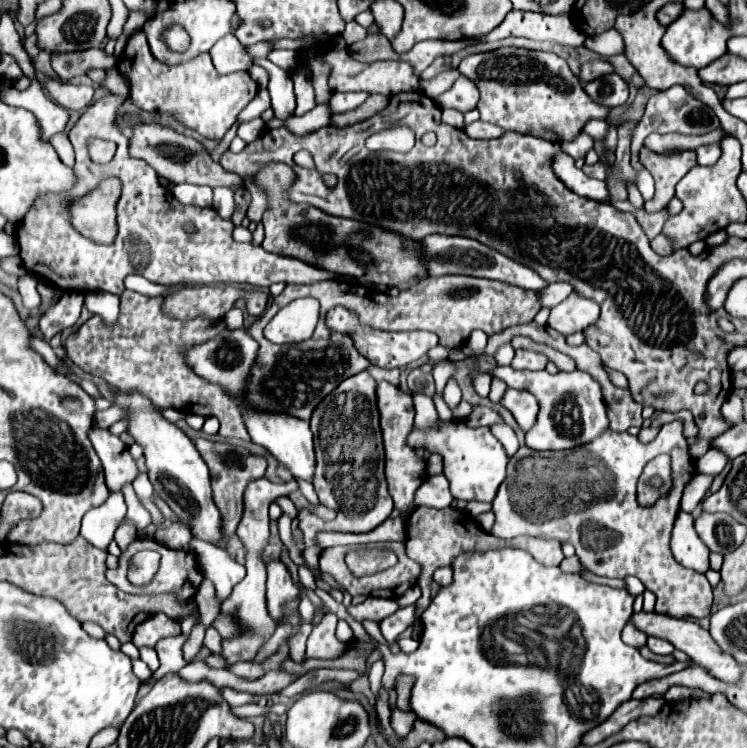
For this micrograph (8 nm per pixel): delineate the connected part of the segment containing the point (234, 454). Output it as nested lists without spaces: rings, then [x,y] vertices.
[[[198,438],[198,440],[194,440],[194,444],[196,444],[196,450],[200,452],[200,456],[204,458],[206,466],[210,468],[212,498],[214,498],[214,504],[218,506],[218,510],[220,510],[222,532],[224,532],[224,538],[228,540],[230,534],[236,532],[236,526],[242,518],[242,510],[244,510],[242,494],[244,494],[250,480],[256,480],[256,478],[264,476],[266,458],[252,454],[248,448],[230,446],[230,444],[216,444],[216,442],[210,442],[206,438]]]

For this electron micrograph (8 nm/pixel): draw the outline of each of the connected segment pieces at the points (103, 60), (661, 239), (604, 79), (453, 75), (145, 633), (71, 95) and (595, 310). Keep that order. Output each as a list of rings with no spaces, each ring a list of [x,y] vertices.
[[[100,48],[80,50],[80,52],[66,52],[66,54],[50,54],[52,68],[62,78],[72,78],[78,74],[86,74],[88,68],[112,68],[116,56],[106,56]]]
[[[658,234],[658,236],[650,242],[650,246],[652,246],[658,254],[662,254],[662,256],[664,256],[664,254],[672,254],[672,244],[668,242],[666,236],[660,236],[660,234]]]
[[[616,72],[586,82],[584,90],[588,92],[588,96],[592,96],[592,100],[608,108],[622,106],[628,100],[628,84]]]
[[[456,68],[444,70],[444,72],[440,72],[438,76],[434,76],[434,78],[430,78],[430,80],[420,80],[420,90],[422,90],[426,96],[430,96],[432,100],[436,100],[442,92],[446,92],[446,90],[456,82],[458,76],[460,76],[460,72],[458,72]]]
[[[154,614],[136,626],[132,642],[138,648],[142,646],[154,648],[158,640],[168,638],[168,636],[178,636],[178,634],[180,634],[180,624],[176,624],[176,620],[168,618],[166,614]]]
[[[48,82],[48,92],[54,102],[68,110],[80,110],[90,104],[94,88],[92,86],[74,86],[74,84],[62,84],[62,82]]]
[[[572,292],[564,302],[560,302],[550,310],[547,324],[567,336],[594,324],[598,316],[600,316],[600,306],[594,300],[582,298],[576,292]]]

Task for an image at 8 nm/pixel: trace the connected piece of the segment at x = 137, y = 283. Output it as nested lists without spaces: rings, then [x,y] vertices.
[[[132,274],[132,276],[126,278],[126,288],[128,288],[128,290],[142,292],[142,294],[148,294],[148,296],[156,296],[156,294],[162,294],[162,292],[164,292],[164,286],[152,284],[152,282],[148,282],[146,278],[136,276],[136,274]]]

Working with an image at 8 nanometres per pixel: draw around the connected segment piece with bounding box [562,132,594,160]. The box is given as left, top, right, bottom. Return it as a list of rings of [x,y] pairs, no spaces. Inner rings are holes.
[[[582,132],[576,140],[572,140],[572,142],[562,142],[562,150],[564,150],[566,154],[570,154],[574,160],[584,158],[586,152],[588,152],[592,146],[594,146],[592,138],[590,138],[588,134],[584,134],[584,132]]]

